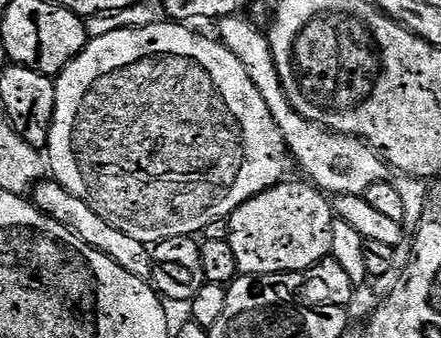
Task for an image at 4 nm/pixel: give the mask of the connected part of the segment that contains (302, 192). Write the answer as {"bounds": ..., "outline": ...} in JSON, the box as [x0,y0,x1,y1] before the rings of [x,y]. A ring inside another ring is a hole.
{"bounds":[229,182,333,276],"outline":[[[280,182],[243,203],[229,217],[229,239],[237,254],[240,273],[268,276],[274,272],[303,274],[321,258],[331,255],[333,208],[318,187]]]}

